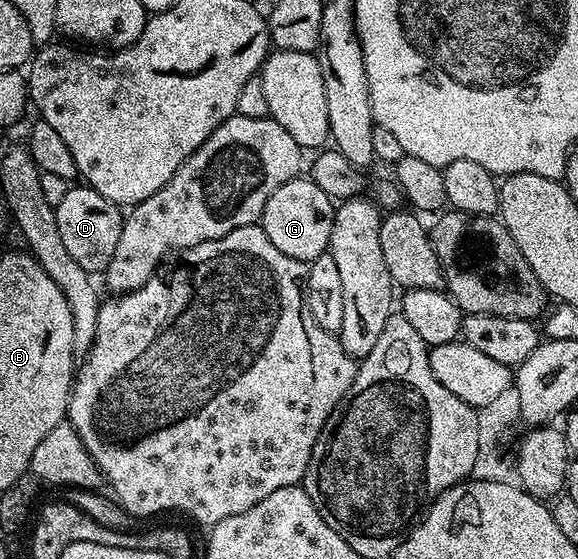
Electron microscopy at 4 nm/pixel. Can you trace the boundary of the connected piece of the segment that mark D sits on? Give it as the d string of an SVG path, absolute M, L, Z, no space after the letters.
M70 186L67 197L59 201L55 208L55 221L59 225L59 234L63 236L63 246L71 257L75 257L75 262L91 273L103 273L107 265L111 265L111 257L115 257L115 248L119 246L119 233L125 224L123 211L94 187L80 186Z

